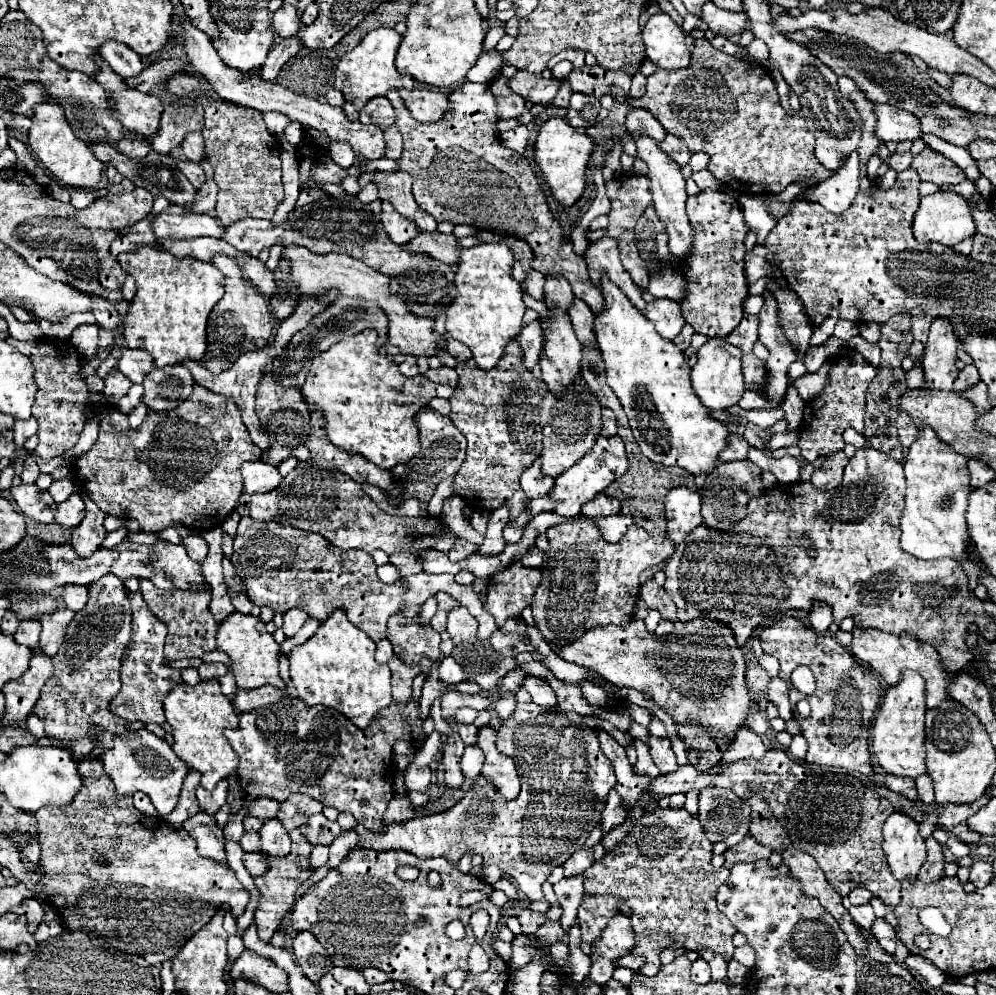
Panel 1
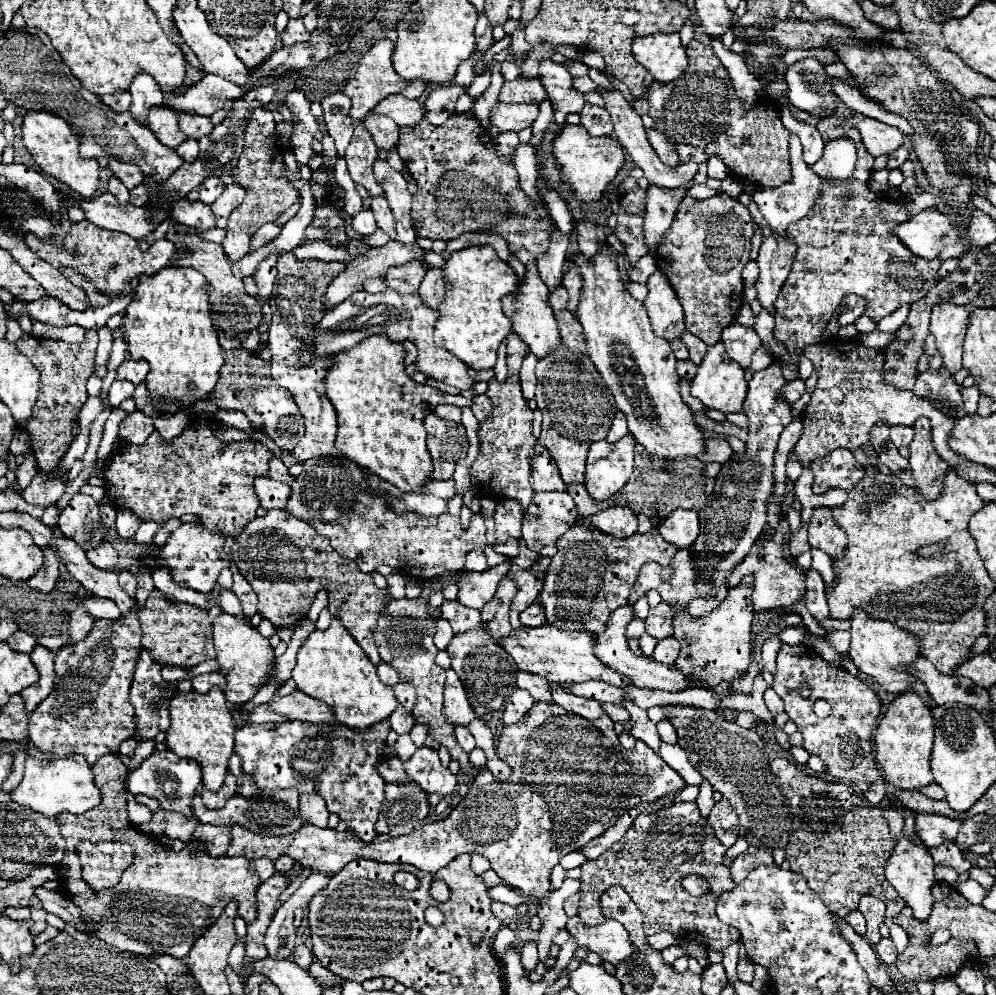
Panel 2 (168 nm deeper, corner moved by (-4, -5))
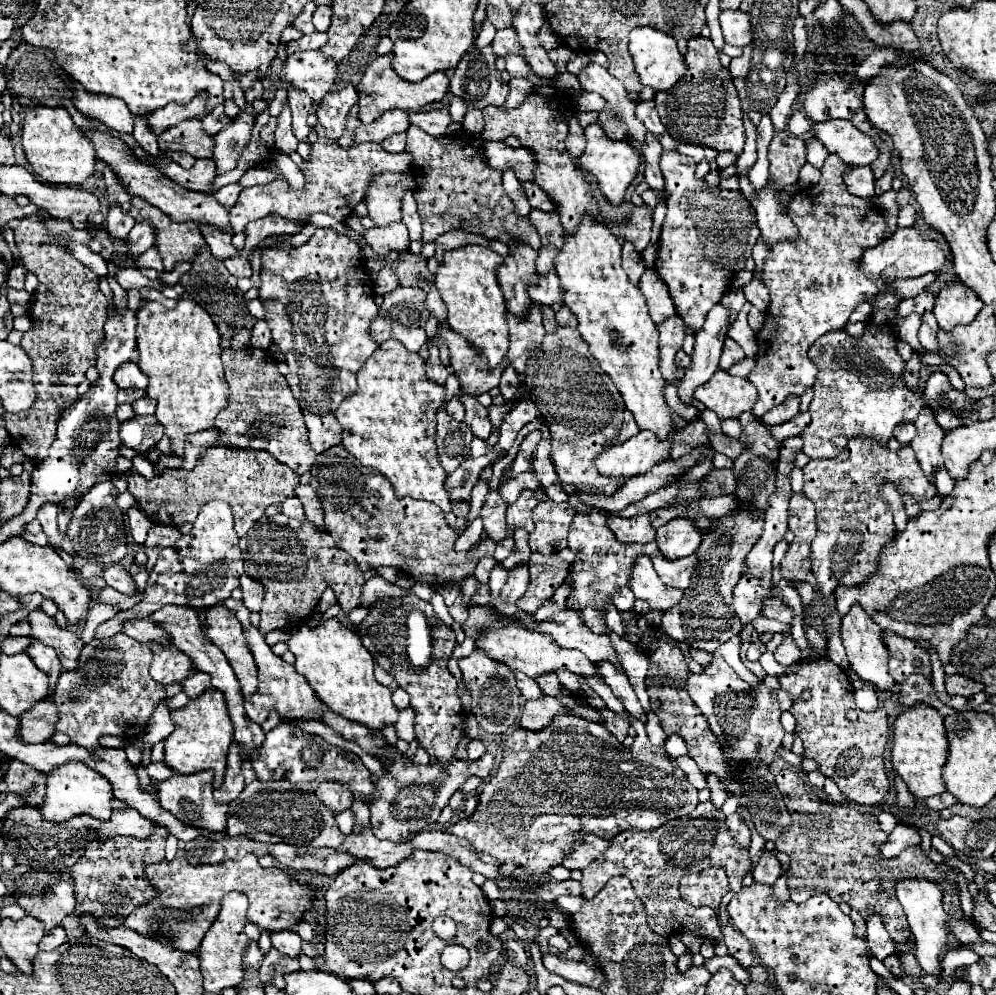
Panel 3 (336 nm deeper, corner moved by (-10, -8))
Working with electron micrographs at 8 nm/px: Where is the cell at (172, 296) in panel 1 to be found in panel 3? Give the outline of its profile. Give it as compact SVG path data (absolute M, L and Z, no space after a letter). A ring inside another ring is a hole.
M187 294L181 296L171 310L147 302L137 312L137 350L139 368L149 376L147 394L157 400L155 418L171 438L173 452L183 456L187 434L211 428L229 396L221 366L221 336L217 326L209 312Z

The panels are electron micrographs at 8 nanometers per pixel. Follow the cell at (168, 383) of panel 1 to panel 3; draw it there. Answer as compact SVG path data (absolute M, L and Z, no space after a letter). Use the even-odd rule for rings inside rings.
M147 396L135 400L131 406L133 406L135 414L141 414L141 416L147 416L147 414L153 414L155 412L155 402L151 398L147 398Z

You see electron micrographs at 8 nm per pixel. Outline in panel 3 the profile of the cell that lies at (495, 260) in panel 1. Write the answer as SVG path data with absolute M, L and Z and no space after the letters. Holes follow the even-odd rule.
M463 246L447 250L443 264L435 274L437 290L447 306L447 322L459 332L467 342L483 356L493 370L507 354L509 348L509 330L507 330L507 308L505 298L497 280L497 268L501 266L503 256L485 246Z

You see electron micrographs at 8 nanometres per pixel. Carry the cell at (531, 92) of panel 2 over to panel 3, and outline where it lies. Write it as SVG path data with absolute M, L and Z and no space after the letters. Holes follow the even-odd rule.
M491 44L481 50L473 48L451 72L451 92L461 96L469 108L503 106L507 100L509 84L501 80L501 72L493 64L495 54L491 52Z

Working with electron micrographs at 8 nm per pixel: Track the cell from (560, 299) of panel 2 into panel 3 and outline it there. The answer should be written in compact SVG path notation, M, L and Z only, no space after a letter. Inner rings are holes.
M549 272L547 276L539 276L537 284L529 288L529 296L531 300L547 306L563 304L563 286L559 286L559 276L555 272Z

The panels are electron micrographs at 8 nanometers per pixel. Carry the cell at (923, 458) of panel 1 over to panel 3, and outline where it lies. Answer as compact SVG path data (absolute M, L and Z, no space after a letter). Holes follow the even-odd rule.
M923 408L919 418L915 420L917 436L911 440L911 448L929 480L935 482L937 492L945 498L955 488L953 478L947 474L947 468L941 458L941 442L945 438L945 430L935 422L935 416L929 408Z

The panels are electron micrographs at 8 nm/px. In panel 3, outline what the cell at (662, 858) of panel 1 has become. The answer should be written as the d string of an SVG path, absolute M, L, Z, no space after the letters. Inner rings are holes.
M701 802L697 804L697 808L683 816L683 818L675 818L675 820L669 820L665 822L663 826L659 826L659 830L623 830L621 834L617 834L613 840L611 840L611 846L605 850L605 854L601 858L597 858L595 862L591 862L587 868L583 868L583 880L581 880L581 886L583 886L583 896L587 900L591 900L591 896L595 896L605 884L609 878L613 876L627 876L631 880L631 886L637 894L637 898L645 904L645 910L647 910L647 920L649 920L649 926L653 932L657 932L659 936L671 936L671 934L683 934L683 932L693 932L701 938L709 938L711 942L719 944L723 942L723 934L721 934L721 926L717 922L717 914L713 908L695 908L691 904L685 904L679 896L679 880L683 874L693 874L695 870L703 870L707 866L719 866L727 872L727 878L729 878L729 888L731 892L739 892L743 888L743 876L747 874L747 870L751 870L751 860L749 860L749 854L745 848L741 848L729 834L729 830L725 828L725 814L721 810L717 810L711 802Z

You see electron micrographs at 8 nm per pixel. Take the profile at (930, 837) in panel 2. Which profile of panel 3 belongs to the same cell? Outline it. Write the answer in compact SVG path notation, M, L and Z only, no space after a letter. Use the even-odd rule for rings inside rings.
M897 824L895 830L889 834L887 842L881 846L881 856L883 858L895 858L899 856L899 852L907 846L917 846L921 844L921 834L915 826L907 826L907 824Z

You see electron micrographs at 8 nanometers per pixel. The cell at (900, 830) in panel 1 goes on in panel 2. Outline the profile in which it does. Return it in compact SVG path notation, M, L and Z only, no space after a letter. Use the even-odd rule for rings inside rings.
M887 809L883 815L885 815L885 821L887 821L891 833L899 839L893 855L891 855L889 861L887 861L885 877L887 877L887 881L891 883L891 887L901 895L901 899L911 907L913 917L919 919L919 921L927 921L929 915L931 915L931 907L933 907L931 889L933 889L933 885L937 883L937 879L935 879L935 875L933 875L935 863L933 863L929 851L925 849L925 845L913 845L913 843L903 835L903 817L901 817L895 809Z

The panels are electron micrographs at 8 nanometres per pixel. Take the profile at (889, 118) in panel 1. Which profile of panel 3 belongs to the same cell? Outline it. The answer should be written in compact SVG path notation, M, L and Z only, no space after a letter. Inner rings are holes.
M827 120L827 122L819 122L813 126L815 138L819 138L829 152L835 152L843 158L843 162L851 162L853 166L867 166L871 162L875 162L875 158L879 158L879 148L875 146L875 140L867 134L863 134L861 130L857 130L851 122L847 120Z

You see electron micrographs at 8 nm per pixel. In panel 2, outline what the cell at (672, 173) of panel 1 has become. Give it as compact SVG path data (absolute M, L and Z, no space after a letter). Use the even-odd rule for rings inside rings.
M591 67L591 69L589 69L589 77L591 77L593 83L601 89L599 93L601 93L601 97L605 99L605 109L607 109L609 115L611 115L611 123L613 123L613 127L615 127L615 135L617 135L619 143L621 143L623 149L629 153L629 157L635 161L635 165L643 169L643 173L645 173L645 177L647 177L649 183L659 185L659 187L665 187L665 189L675 189L675 187L679 187L679 185L683 185L683 183L687 183L687 181L691 181L691 179L695 177L695 173L699 171L699 165L697 165L697 163L681 163L681 165L675 167L675 169L665 167L665 165L661 163L661 159L657 157L657 153L653 151L653 147L651 147L649 141L647 141L647 133L645 133L643 123L641 123L641 117L639 117L639 115L633 111L633 107L625 101L625 97L621 95L621 91L617 91L617 89L611 85L611 81L605 77L603 71Z

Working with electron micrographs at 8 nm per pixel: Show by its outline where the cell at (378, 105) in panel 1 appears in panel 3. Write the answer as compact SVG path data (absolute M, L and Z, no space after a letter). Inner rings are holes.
M393 134L389 138L385 138L381 142L381 146L387 150L387 152L403 152L405 150L405 134Z

